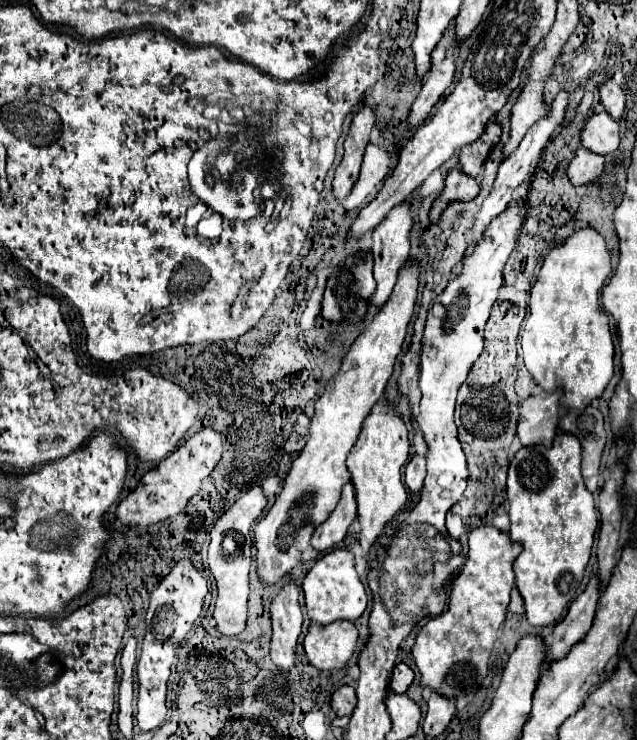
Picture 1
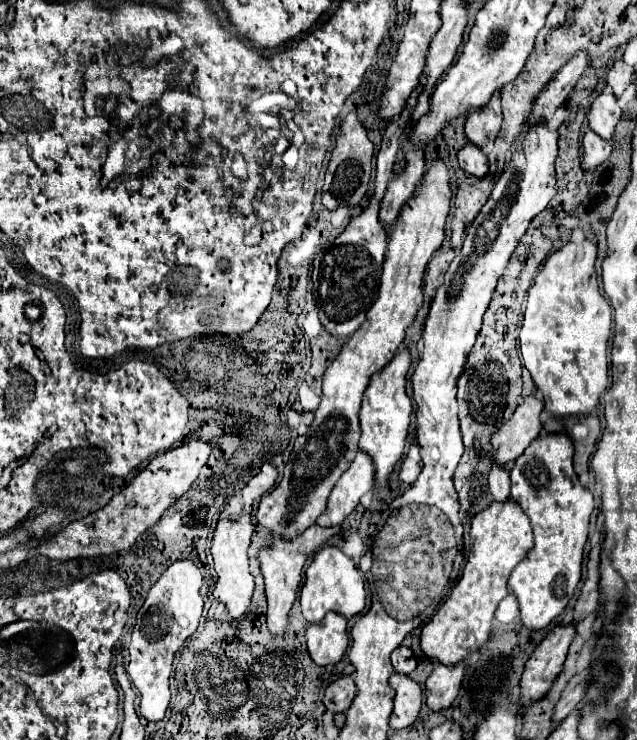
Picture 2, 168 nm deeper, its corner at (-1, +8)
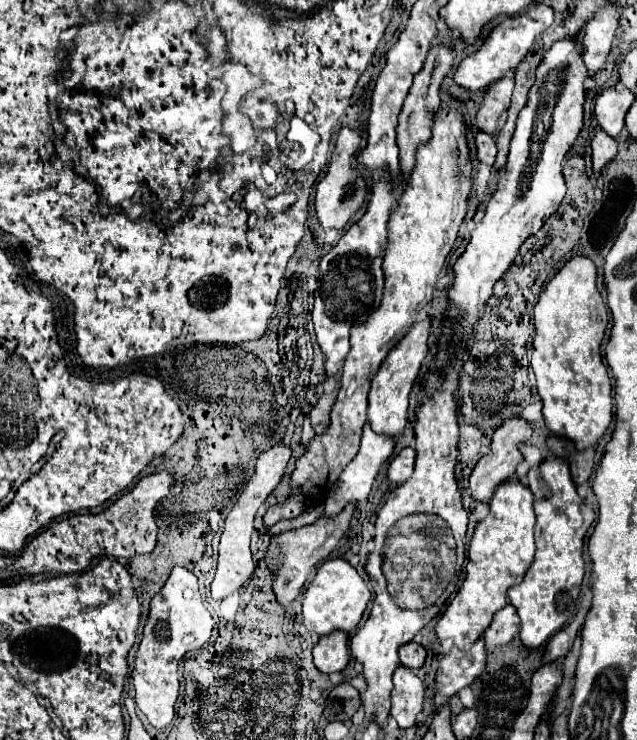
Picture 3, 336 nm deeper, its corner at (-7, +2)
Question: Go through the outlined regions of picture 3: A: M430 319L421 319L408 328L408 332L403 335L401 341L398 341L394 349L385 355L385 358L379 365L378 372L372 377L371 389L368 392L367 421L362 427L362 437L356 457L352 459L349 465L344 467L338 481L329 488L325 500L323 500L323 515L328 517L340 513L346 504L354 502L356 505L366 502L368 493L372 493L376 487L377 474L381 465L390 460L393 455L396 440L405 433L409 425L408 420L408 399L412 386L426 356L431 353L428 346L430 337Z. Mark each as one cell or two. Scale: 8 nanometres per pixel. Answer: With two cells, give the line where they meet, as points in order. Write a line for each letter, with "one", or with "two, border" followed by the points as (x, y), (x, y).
A: two, border (367, 419), (374, 431), (388, 434), (395, 440)

